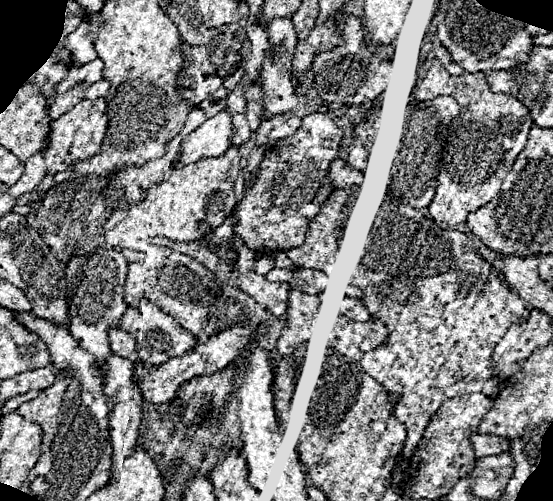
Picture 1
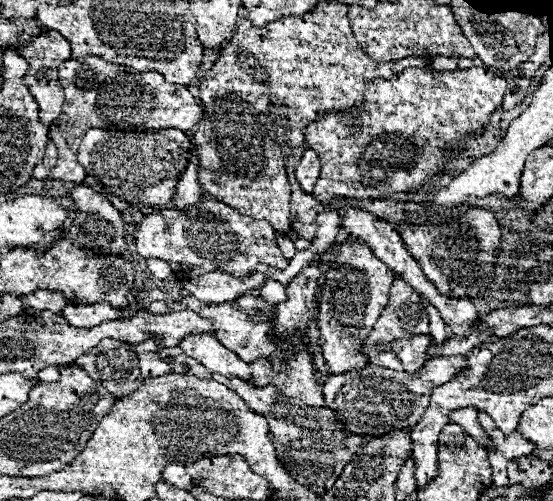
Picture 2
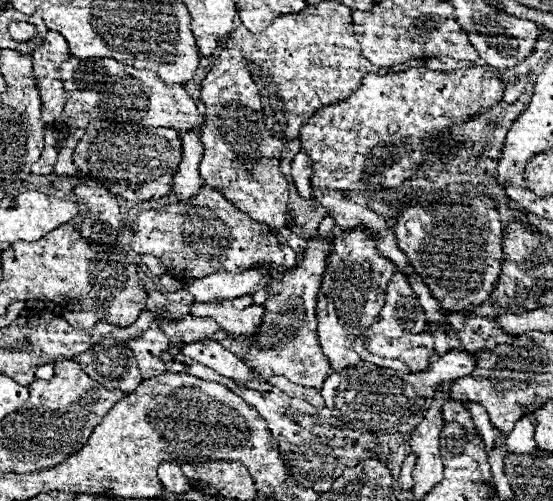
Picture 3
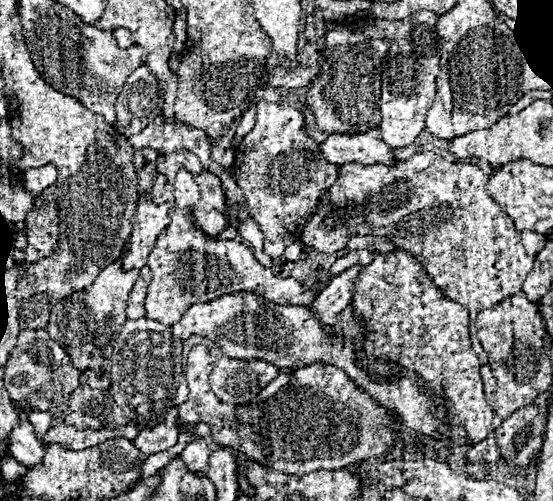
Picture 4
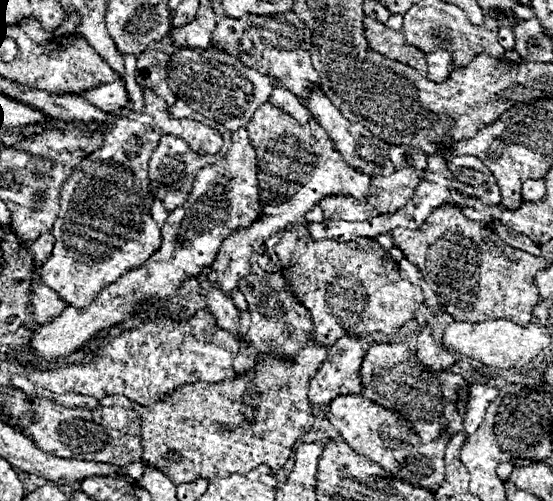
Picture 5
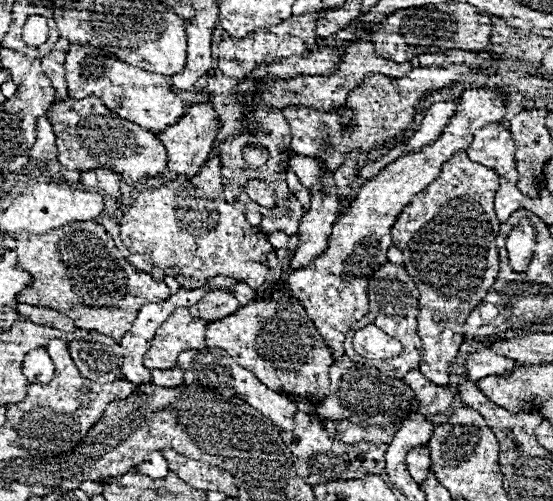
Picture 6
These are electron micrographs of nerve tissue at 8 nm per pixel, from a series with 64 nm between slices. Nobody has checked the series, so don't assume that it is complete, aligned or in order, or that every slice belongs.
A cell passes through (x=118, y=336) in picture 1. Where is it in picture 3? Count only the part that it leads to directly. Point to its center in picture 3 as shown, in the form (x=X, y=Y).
(x=416, y=349)

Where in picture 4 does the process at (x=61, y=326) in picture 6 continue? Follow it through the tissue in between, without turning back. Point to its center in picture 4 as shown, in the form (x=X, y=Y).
(x=179, y=21)

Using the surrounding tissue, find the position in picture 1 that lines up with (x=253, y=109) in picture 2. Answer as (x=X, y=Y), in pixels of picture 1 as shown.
(x=426, y=274)

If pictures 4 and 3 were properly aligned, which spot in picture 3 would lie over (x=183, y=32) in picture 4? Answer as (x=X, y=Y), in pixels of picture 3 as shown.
(x=46, y=308)

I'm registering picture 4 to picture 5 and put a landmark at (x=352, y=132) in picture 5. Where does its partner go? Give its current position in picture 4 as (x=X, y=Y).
(x=138, y=225)

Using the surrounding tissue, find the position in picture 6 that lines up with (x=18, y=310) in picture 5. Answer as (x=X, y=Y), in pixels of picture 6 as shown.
(x=515, y=135)

